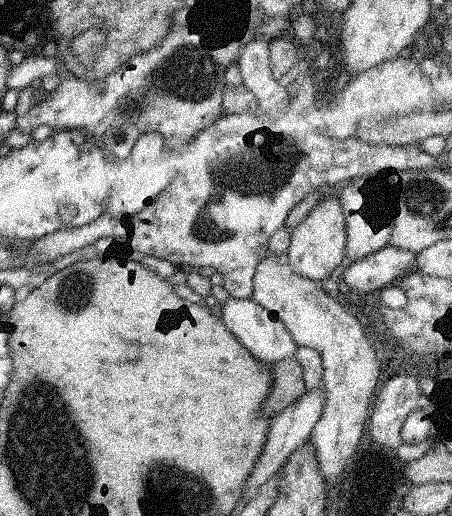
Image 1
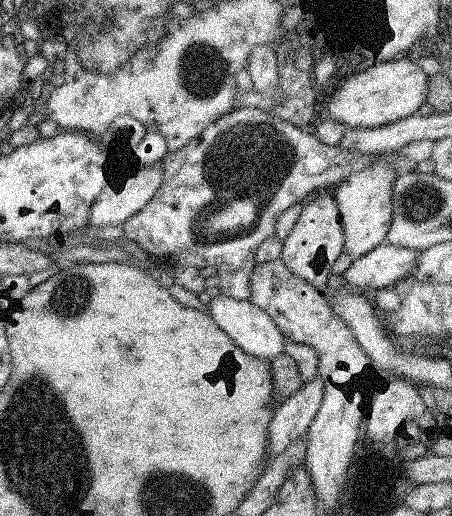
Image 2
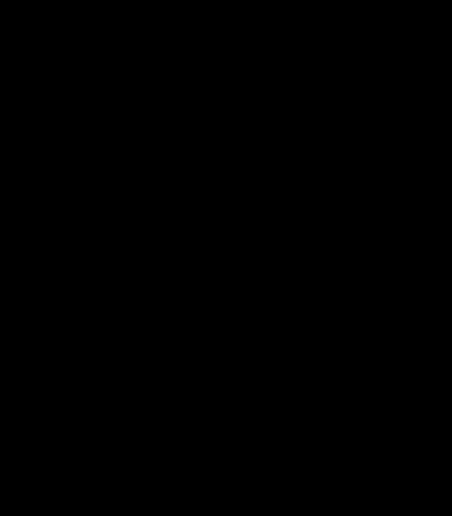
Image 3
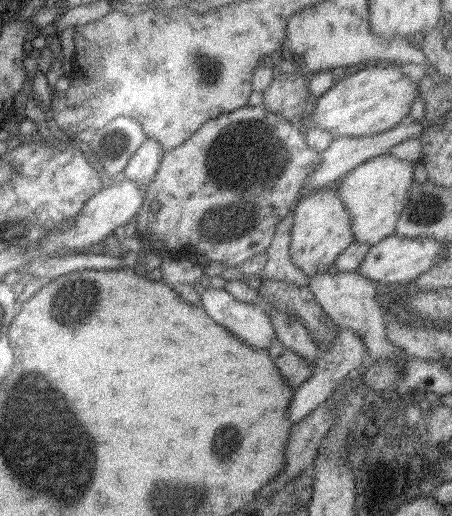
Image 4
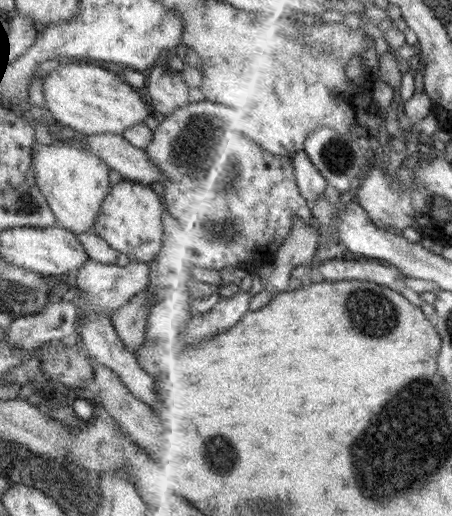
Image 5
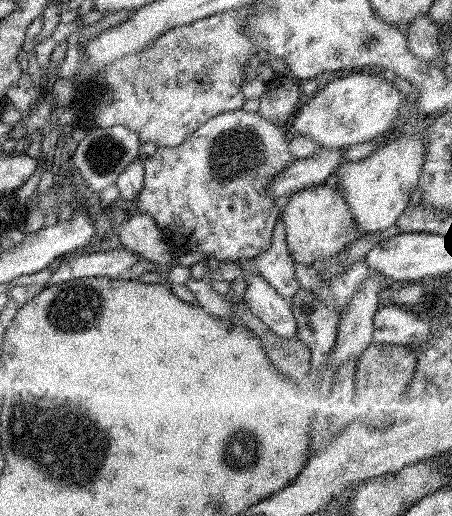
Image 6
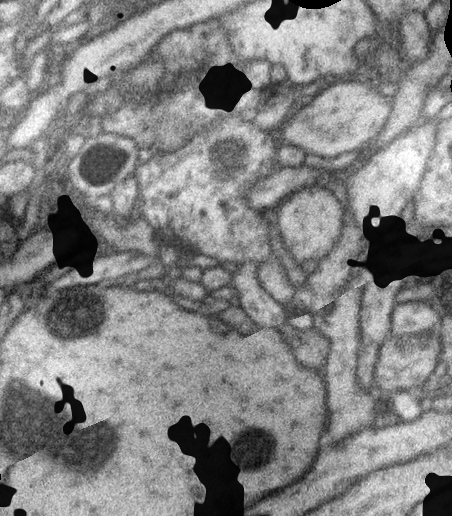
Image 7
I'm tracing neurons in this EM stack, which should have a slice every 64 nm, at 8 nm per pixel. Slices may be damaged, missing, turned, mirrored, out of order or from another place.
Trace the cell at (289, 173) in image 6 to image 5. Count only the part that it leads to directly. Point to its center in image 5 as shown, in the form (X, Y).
(131, 163)

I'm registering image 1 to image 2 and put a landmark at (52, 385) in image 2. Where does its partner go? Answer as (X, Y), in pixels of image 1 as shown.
(58, 383)

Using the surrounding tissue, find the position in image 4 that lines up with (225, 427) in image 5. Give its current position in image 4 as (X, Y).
(224, 420)

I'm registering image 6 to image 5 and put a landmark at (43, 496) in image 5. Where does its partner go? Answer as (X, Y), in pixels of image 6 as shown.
(417, 503)

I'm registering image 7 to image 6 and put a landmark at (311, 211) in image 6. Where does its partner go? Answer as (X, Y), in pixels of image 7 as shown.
(306, 216)

